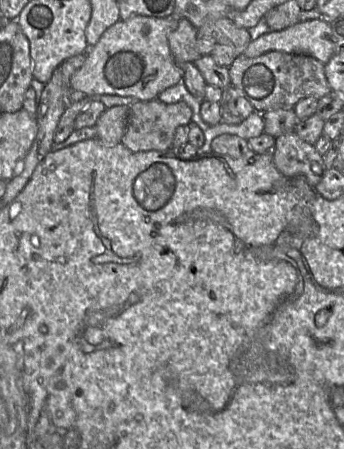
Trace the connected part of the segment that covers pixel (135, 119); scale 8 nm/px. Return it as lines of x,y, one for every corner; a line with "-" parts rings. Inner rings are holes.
157,98
148,102
135,101
129,106
127,128
121,143
133,152
170,150
176,129
189,125
192,114
185,102
166,104

